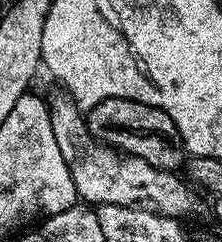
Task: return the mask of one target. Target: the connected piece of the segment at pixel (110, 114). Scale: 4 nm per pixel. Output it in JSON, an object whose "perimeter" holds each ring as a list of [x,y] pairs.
{"perimeter":[[[131,98],[100,100],[100,104],[96,104],[86,114],[86,127],[104,145],[121,148],[127,155],[136,158],[145,158],[159,170],[177,171],[178,165],[182,161],[183,165],[188,158],[187,151],[182,147],[178,123],[174,118],[156,106],[149,106]]]}

